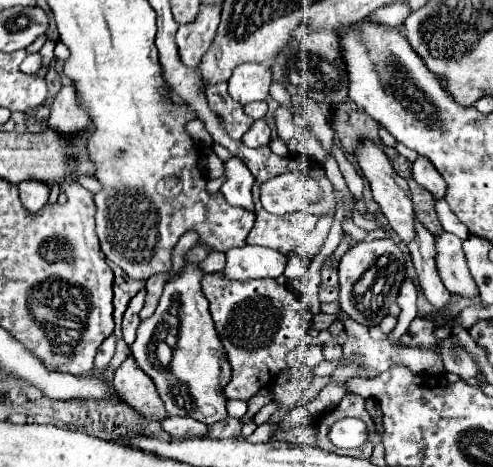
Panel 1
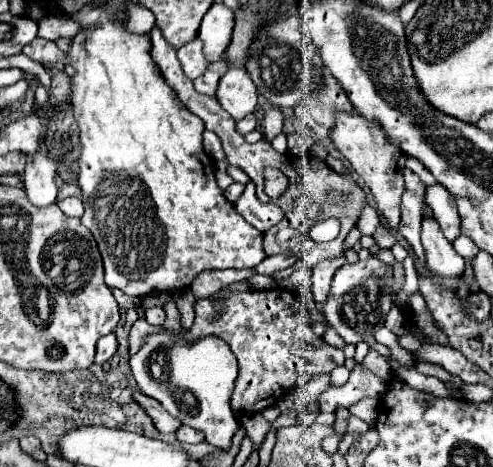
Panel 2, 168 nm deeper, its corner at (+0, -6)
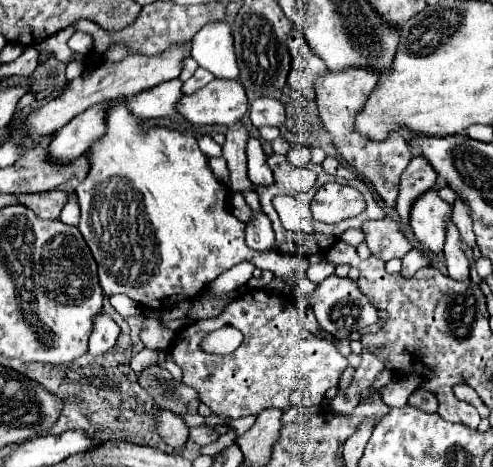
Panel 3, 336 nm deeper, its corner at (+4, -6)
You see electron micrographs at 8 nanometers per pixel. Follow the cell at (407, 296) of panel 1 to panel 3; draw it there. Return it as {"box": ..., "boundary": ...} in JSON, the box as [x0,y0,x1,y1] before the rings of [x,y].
{"box":[402,249,430,277],"boundary":[[[412,249],[404,259],[402,259],[402,275],[406,275],[406,277],[410,277],[410,275],[414,275],[414,271],[418,271],[420,267],[424,267],[424,265],[430,265],[430,257],[426,255],[426,253],[422,253],[422,251],[418,251],[418,249]]]}

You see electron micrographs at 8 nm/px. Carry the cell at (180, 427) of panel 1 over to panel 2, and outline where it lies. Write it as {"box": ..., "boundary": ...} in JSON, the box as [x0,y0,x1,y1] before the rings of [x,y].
{"box":[176,425,204,443],"boundary":[[[182,425],[182,427],[176,431],[176,439],[178,439],[178,441],[184,441],[184,443],[200,443],[200,441],[204,441],[204,435],[202,435],[200,431],[192,429],[192,427]]]}

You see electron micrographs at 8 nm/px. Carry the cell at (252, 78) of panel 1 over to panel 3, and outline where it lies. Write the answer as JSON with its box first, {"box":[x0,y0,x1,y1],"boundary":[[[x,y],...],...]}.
{"box":[178,79,248,125],"boundary":[[[214,79],[192,95],[182,95],[178,113],[194,125],[234,125],[248,109],[244,87],[234,79]]]}

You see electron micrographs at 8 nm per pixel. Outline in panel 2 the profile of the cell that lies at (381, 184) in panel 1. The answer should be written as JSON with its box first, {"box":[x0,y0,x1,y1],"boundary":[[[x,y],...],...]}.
{"box":[330,113,406,231],"boundary":[[[346,113],[338,115],[336,127],[330,137],[332,137],[336,149],[350,161],[356,175],[372,191],[376,207],[386,217],[390,229],[398,231],[398,227],[400,227],[400,201],[402,201],[402,193],[404,193],[402,171],[404,171],[406,155],[402,151],[398,151],[398,147],[394,147],[382,135],[382,129],[378,127],[378,123],[366,123],[366,119],[362,119],[360,115],[346,115]]]}

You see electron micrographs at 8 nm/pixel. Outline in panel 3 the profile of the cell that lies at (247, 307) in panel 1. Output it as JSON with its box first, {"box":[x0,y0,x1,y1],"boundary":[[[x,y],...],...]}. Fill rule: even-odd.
{"box":[170,289,348,421],"boundary":[[[252,289],[234,299],[226,311],[208,321],[192,323],[184,329],[180,329],[170,345],[170,355],[174,363],[182,369],[182,383],[188,387],[194,387],[202,399],[204,405],[210,407],[212,413],[226,417],[228,421],[246,417],[246,415],[258,415],[266,407],[276,407],[284,409],[288,405],[300,403],[304,407],[310,405],[320,405],[324,401],[324,393],[330,387],[338,387],[338,381],[342,377],[342,371],[348,367],[346,357],[342,357],[336,347],[308,331],[300,325],[300,305],[292,299],[282,299],[272,293],[266,293],[264,289]],[[220,327],[236,327],[242,335],[244,341],[242,345],[232,353],[232,355],[208,355],[200,349],[200,341],[204,335],[220,329]]]}

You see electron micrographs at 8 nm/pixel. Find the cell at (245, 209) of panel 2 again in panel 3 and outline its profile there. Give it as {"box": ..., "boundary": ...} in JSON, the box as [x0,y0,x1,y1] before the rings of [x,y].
{"box":[246,213,274,251],"boundary":[[[254,213],[254,221],[246,227],[246,245],[254,251],[272,251],[274,249],[272,223],[264,213]]]}

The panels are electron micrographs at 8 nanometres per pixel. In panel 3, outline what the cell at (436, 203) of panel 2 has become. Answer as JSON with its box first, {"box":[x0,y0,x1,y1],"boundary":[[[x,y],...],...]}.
{"box":[444,223,470,281],"boundary":[[[448,223],[448,231],[446,231],[446,243],[444,243],[444,257],[446,257],[446,265],[448,265],[448,275],[456,281],[464,281],[470,277],[470,261],[466,259],[464,251],[462,251],[462,241],[458,235],[458,229],[454,227],[454,223]]]}

